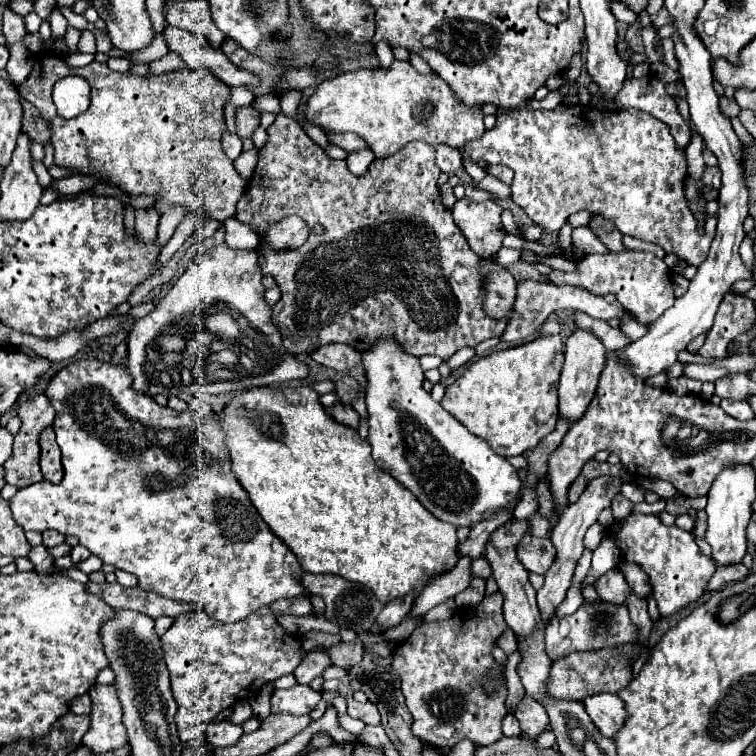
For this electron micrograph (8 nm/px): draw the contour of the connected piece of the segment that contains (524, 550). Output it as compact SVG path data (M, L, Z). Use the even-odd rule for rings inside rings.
M524 534L516 548L516 556L528 572L546 574L546 570L554 562L554 546L548 538L542 540L542 538Z

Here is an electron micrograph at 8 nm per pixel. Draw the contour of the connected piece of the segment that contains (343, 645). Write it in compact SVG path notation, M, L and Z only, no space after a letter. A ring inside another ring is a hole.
M340 640L338 644L326 648L326 652L328 652L330 660L332 660L332 666L350 670L350 668L360 664L362 654L364 654L364 644L360 640L354 640L354 642Z

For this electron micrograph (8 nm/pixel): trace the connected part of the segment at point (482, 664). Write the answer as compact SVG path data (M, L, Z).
M500 592L486 596L480 604L472 608L458 609L448 620L442 622L426 622L418 626L406 642L402 642L394 654L392 654L392 666L400 676L402 694L406 698L406 706L414 718L412 732L422 742L432 744L436 748L452 748L462 738L470 738L478 746L494 744L502 738L502 718L506 716L506 686L498 688L494 696L486 696L482 692L482 674L486 668L494 664L492 648L496 646L496 640L506 630L506 622L502 616L502 596Z

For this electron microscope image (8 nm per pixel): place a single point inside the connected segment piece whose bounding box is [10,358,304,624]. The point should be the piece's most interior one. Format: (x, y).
(149, 490)

